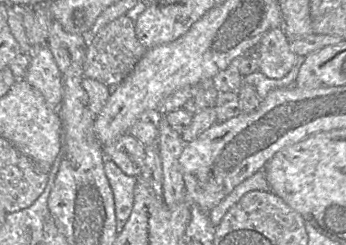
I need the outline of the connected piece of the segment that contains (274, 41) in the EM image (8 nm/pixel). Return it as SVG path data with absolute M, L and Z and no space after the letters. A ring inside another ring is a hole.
M282 27L269 30L257 45L257 51L260 55L259 70L272 79L283 78L293 68L297 59L297 55L292 51L290 41Z

